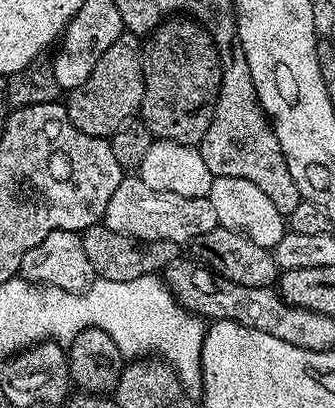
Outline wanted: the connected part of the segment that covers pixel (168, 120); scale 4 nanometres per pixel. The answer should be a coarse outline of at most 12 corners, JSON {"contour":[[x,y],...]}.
{"contour":[[191,17],[146,36],[141,118],[196,146],[213,121],[221,61]]}

